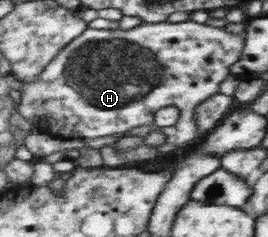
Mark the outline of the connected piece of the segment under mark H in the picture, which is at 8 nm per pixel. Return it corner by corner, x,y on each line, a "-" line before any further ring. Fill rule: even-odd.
160,22
157,24
144,23
130,30
94,30
86,32
74,42
65,46
53,62
40,74
34,82
22,82
21,100
17,108
20,115
30,122
34,128
58,134
57,138
86,139
102,138
112,134
128,133
136,126
152,126
160,130
170,145
185,147
189,141
200,136
195,110
204,100
220,93
220,85
228,76
234,73
234,66
243,56
243,50
248,40
248,30
238,36
212,28
198,22
-
164,106
175,106
179,109
177,123
172,126
158,127
154,124
156,112
-
59,126
66,126
68,132
63,132

